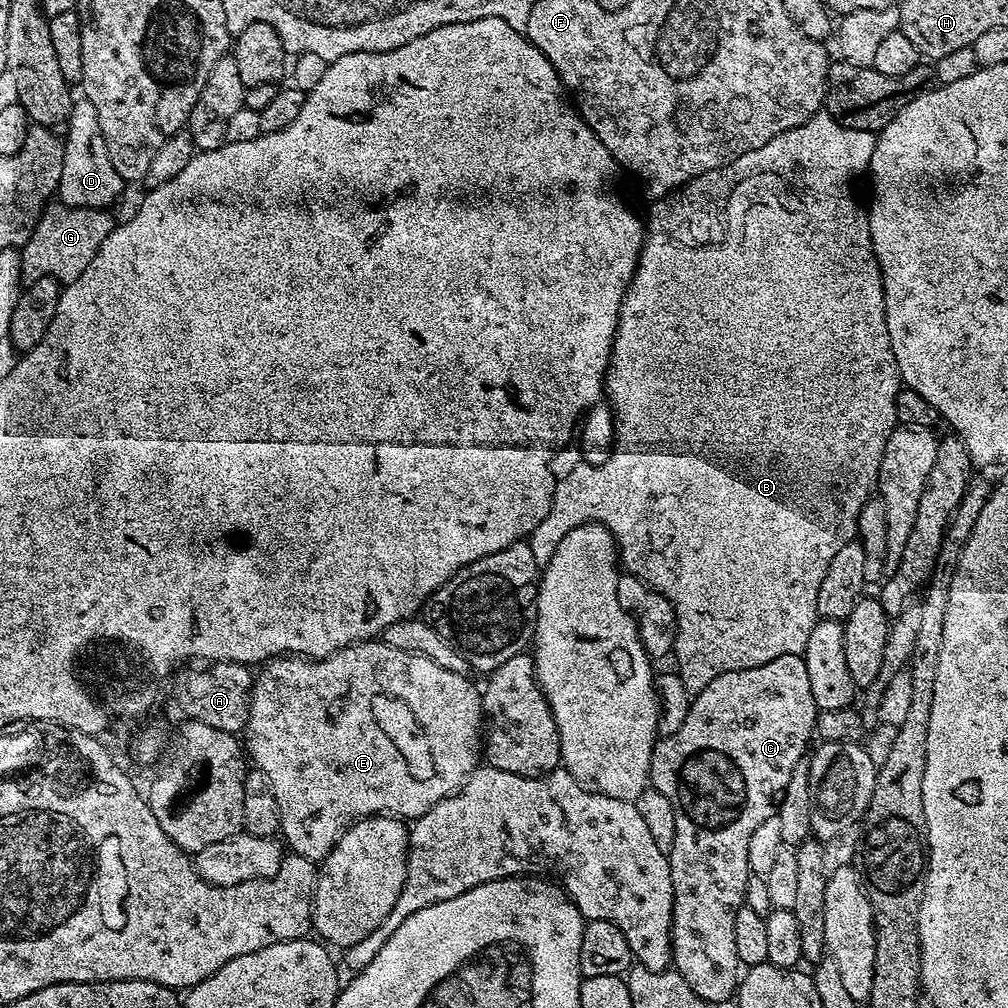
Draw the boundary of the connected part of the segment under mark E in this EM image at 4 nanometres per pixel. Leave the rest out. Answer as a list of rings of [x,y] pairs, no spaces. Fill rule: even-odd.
[[[380,638],[351,644],[330,654],[324,660],[310,660],[303,656],[291,655],[278,656],[275,660],[267,661],[255,673],[252,682],[252,697],[248,707],[248,721],[242,733],[242,743],[247,759],[254,765],[255,771],[261,772],[267,778],[268,785],[272,788],[280,815],[279,835],[283,843],[297,856],[313,862],[322,862],[328,857],[332,847],[340,841],[340,835],[365,816],[395,816],[405,822],[411,822],[426,814],[426,810],[430,810],[447,796],[456,795],[482,760],[482,692],[470,681],[468,676],[454,674],[454,670],[445,670],[438,666],[438,662],[430,662],[425,656],[410,654],[406,650],[394,650],[394,646],[386,646]]]

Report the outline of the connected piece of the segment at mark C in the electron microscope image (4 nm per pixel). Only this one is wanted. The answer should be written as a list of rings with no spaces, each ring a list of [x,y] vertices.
[[[782,654],[782,658],[774,658],[774,662],[766,662],[757,668],[747,668],[737,672],[727,672],[714,682],[707,684],[701,692],[691,697],[692,705],[686,714],[686,722],[674,734],[660,736],[656,745],[652,747],[652,761],[650,762],[651,787],[657,788],[674,806],[674,846],[667,853],[672,879],[672,964],[674,971],[686,978],[686,986],[694,990],[694,994],[713,1006],[719,1006],[733,999],[738,987],[738,977],[742,972],[742,965],[738,958],[738,949],[734,947],[734,918],[738,918],[738,910],[745,907],[744,895],[748,892],[748,859],[746,850],[750,846],[750,834],[754,834],[762,821],[777,815],[780,795],[786,790],[786,782],[790,782],[790,774],[794,774],[796,765],[805,759],[810,745],[814,740],[816,730],[816,713],[814,693],[810,690],[810,674],[806,674],[806,662],[803,655]]]

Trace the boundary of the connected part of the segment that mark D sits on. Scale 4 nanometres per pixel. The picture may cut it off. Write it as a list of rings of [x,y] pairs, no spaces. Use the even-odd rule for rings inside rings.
[[[83,98],[73,99],[72,109],[66,121],[68,133],[63,133],[64,157],[62,158],[62,178],[58,189],[59,203],[71,208],[103,208],[107,209],[126,188],[126,182],[114,170],[114,162],[110,162],[110,154],[106,154],[106,138],[102,138],[102,126],[98,126],[98,114],[94,111],[94,102]]]

